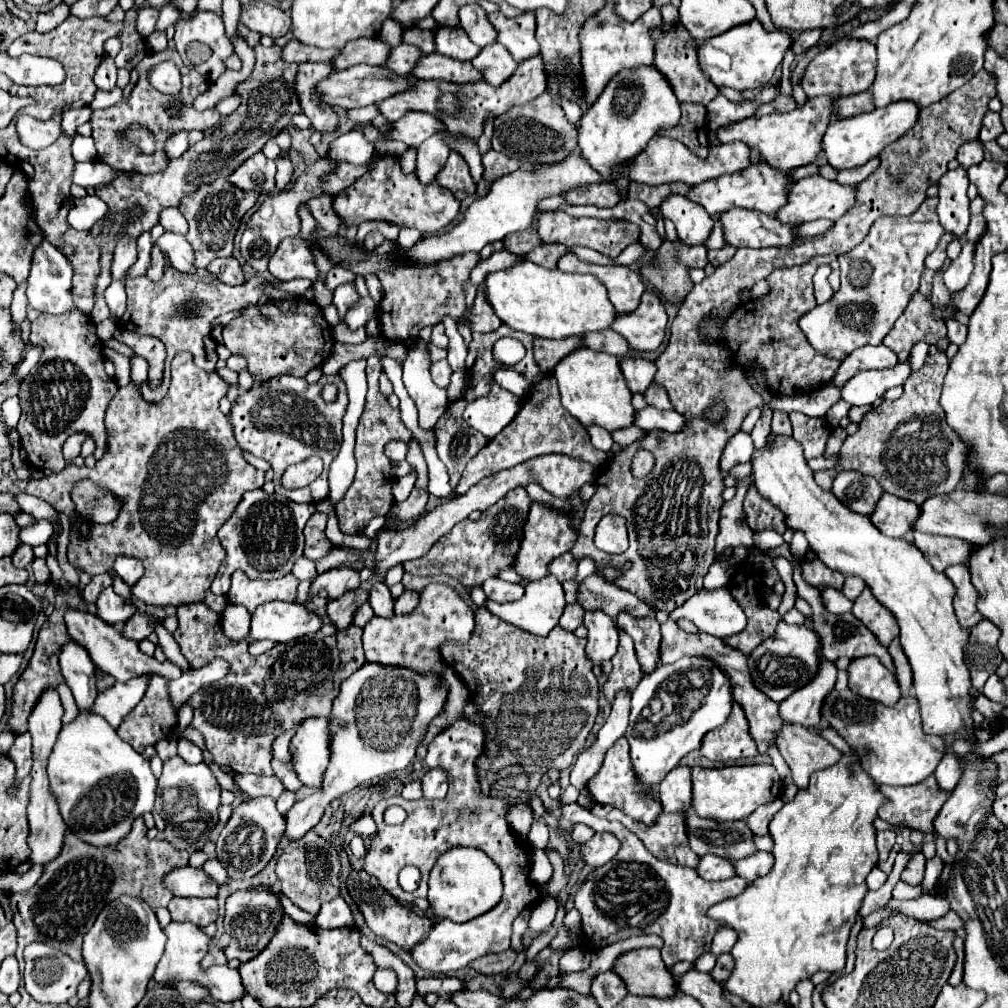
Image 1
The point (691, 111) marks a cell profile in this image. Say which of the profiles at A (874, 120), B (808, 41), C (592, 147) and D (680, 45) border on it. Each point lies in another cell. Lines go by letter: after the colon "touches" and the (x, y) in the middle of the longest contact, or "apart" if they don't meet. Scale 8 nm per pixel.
A: apart
B: apart
C: touches (679, 112)
D: touches (692, 102)

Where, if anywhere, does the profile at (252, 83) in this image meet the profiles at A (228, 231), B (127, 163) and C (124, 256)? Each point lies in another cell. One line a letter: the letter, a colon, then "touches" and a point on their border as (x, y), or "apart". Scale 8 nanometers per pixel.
A: touches (199, 187)
B: touches (145, 173)
C: touches (114, 250)

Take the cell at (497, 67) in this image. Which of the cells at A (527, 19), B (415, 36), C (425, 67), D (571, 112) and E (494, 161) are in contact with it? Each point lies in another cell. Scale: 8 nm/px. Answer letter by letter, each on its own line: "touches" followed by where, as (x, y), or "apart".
A: touches (508, 51)
B: apart
C: touches (477, 69)
D: apart
E: apart

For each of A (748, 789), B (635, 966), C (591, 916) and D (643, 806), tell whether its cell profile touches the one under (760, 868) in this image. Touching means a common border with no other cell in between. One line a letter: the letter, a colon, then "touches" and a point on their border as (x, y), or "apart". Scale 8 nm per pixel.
A: apart
B: apart
C: touches (743, 878)
D: apart

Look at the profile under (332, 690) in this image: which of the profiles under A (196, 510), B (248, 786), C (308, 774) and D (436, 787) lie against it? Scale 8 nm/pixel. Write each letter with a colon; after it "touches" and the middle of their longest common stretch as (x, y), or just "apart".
A: touches (189, 603)
B: touches (255, 774)
C: touches (309, 717)
D: apart

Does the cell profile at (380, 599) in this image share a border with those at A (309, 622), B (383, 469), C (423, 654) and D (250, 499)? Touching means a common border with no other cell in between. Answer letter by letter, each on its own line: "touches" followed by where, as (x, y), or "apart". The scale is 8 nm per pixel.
A: apart
B: apart
C: touches (384, 617)
D: apart

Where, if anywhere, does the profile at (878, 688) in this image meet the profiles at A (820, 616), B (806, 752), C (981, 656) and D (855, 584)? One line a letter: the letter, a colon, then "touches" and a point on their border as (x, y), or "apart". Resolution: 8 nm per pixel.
A: touches (878, 659)
B: apart
C: apart
D: apart

